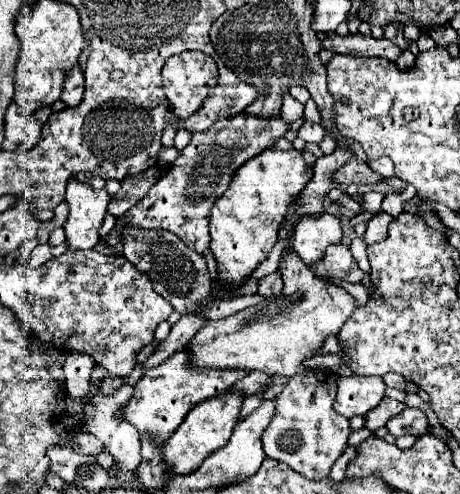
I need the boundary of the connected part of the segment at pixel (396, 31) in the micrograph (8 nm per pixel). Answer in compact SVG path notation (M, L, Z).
M385 26L385 38L395 40L395 44L399 44L399 48L405 48L405 40L403 40L403 28L401 26Z

